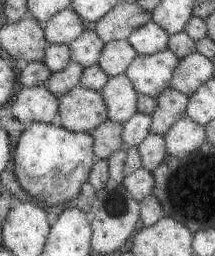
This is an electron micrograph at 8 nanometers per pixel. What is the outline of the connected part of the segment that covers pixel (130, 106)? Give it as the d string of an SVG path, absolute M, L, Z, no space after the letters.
M123 74L109 78L99 91L109 121L123 124L137 113L138 94Z

